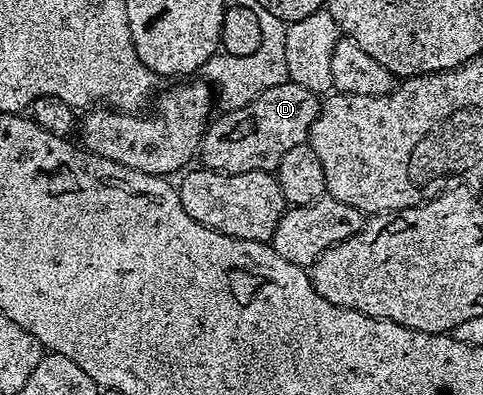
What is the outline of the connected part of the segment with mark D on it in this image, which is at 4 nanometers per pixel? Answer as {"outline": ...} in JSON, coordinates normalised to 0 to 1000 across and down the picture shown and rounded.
{"outline":[[[605,208],[545,228],[520,258],[460,281],[460,294],[451,291],[424,327],[412,377],[414,423],[462,441],[571,438],[586,390],[638,357],[658,271],[658,235]]]}

